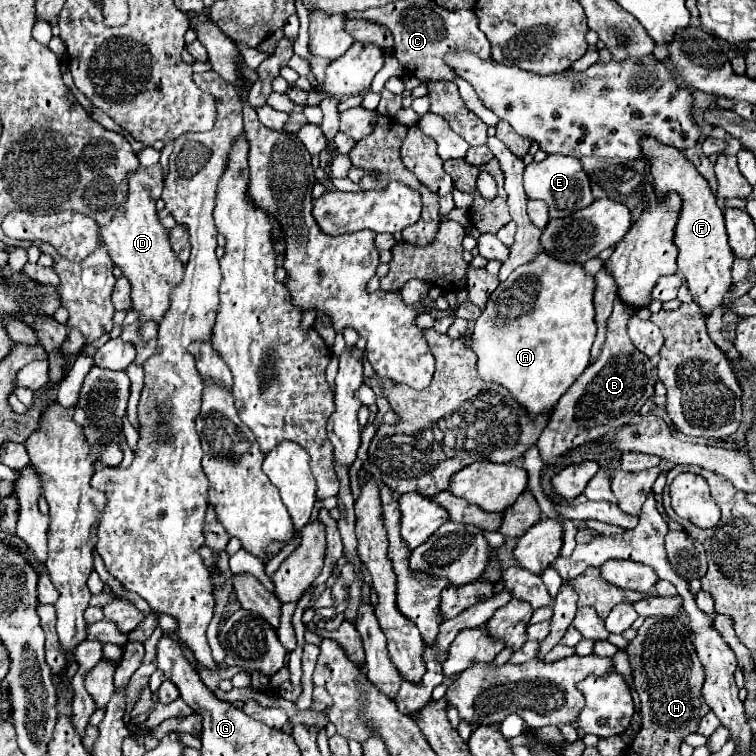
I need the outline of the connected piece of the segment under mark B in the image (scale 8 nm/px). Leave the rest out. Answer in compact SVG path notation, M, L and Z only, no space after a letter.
M616 295L600 357L590 367L586 367L586 371L576 379L576 383L556 403L548 425L544 427L544 433L536 443L546 465L554 463L572 447L594 441L604 433L610 433L612 429L628 425L638 415L640 407L654 395L654 385L658 381L654 367L650 359L632 345L626 333L626 323L632 315L632 305L628 305L620 299L620 295Z

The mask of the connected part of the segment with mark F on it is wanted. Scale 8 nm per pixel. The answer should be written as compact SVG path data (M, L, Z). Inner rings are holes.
M646 137L642 141L642 147L648 161L648 171L654 181L654 191L660 197L666 197L668 193L678 193L682 199L682 209L674 229L674 245L678 247L678 269L688 281L690 295L700 305L702 313L708 313L714 307L722 307L724 293L732 285L730 267L734 261L734 253L728 245L724 215L722 209L716 205L716 195L712 193L708 181L678 149L672 149L670 145L660 145L660 141L652 141L652 137Z

